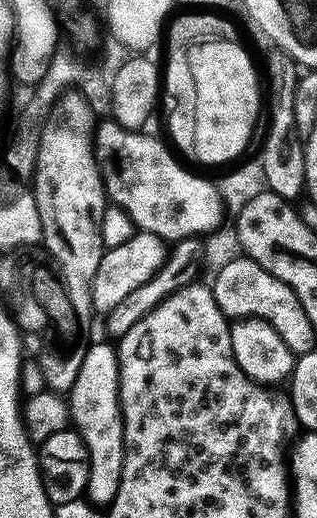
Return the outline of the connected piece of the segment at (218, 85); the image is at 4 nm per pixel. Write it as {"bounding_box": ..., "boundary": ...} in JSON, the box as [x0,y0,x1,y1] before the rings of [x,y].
{"bounding_box":[189,40,261,164],"boundary":[[[203,40],[189,50],[191,78],[195,78],[195,142],[192,155],[205,164],[225,164],[249,144],[261,112],[257,68],[237,40]]]}

